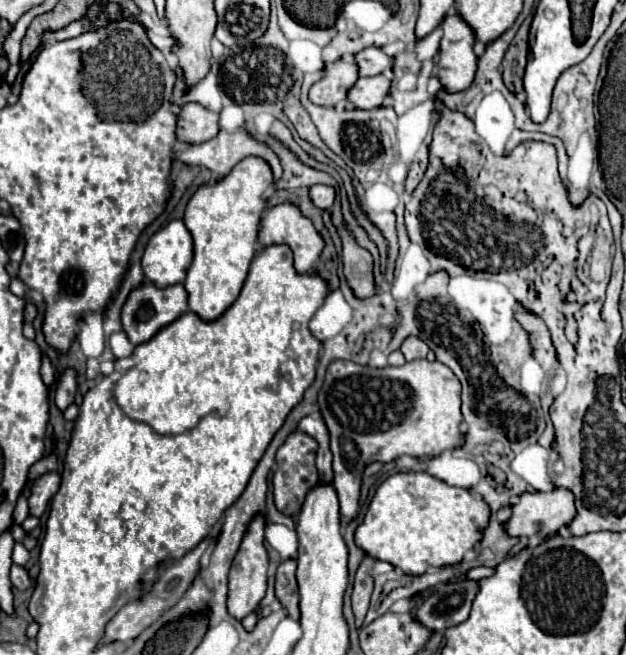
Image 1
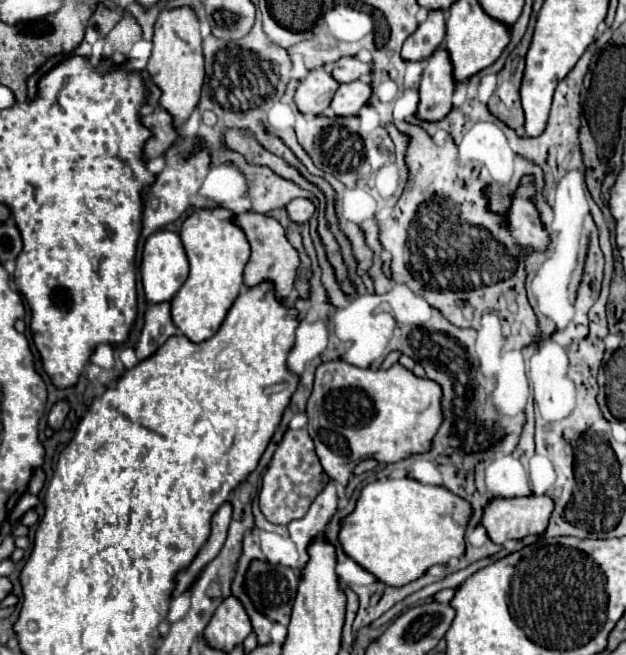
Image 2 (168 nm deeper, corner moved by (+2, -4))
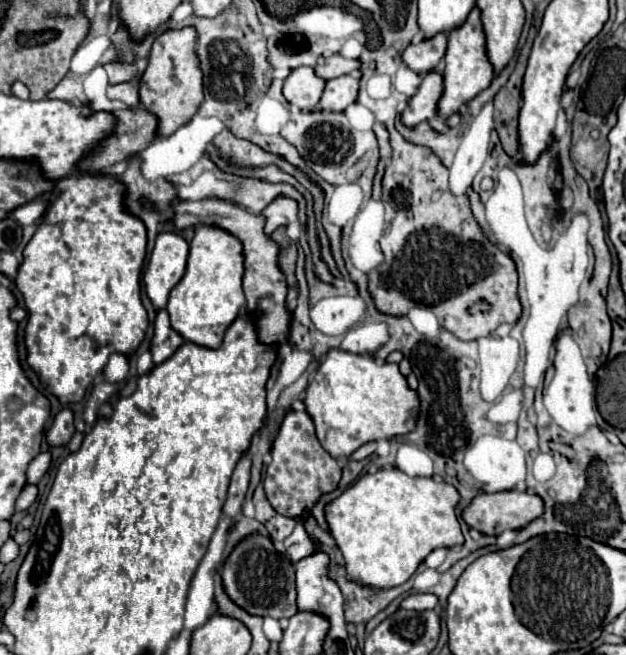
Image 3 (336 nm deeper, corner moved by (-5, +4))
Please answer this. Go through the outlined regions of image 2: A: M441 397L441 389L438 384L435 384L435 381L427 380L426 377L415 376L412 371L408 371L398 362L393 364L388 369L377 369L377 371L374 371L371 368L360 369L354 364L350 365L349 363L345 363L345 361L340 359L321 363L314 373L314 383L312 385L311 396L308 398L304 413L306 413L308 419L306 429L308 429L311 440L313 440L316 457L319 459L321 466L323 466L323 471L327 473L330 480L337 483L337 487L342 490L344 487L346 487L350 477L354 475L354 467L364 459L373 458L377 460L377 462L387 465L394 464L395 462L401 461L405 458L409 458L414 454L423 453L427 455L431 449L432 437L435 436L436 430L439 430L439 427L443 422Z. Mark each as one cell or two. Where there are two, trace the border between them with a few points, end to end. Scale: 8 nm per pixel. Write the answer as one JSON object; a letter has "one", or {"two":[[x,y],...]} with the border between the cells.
{"A":"one"}

